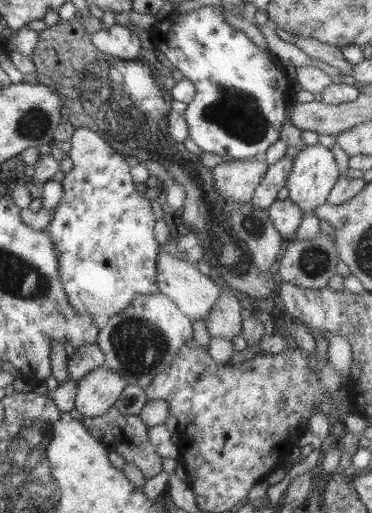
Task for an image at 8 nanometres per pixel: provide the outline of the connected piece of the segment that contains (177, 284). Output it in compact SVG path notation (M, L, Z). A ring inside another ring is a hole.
M165 251L158 253L158 289L170 298L192 321L205 320L218 298L224 294L223 284L215 277L207 277L190 261L174 258Z

